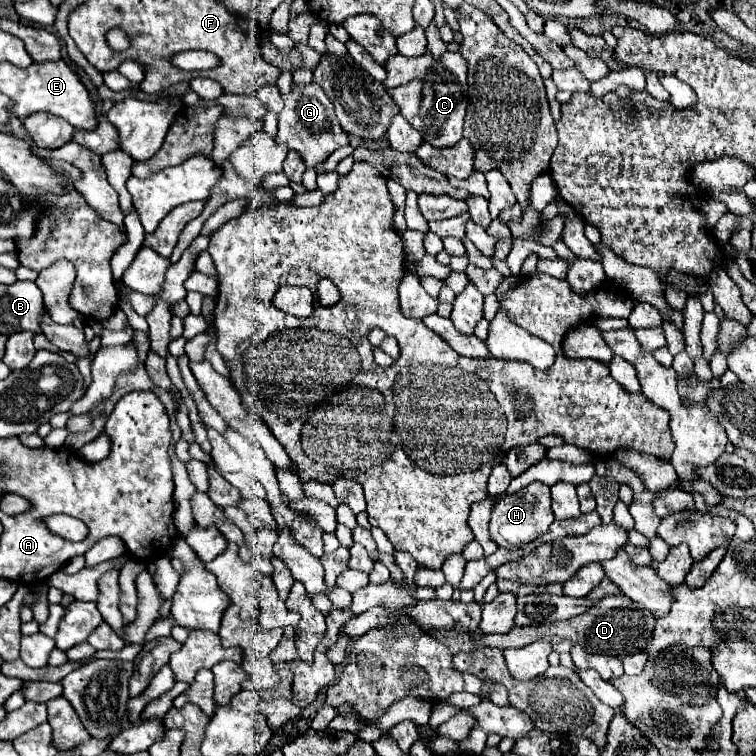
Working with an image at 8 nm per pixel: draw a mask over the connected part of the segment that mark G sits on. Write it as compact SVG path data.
M307 83L307 85L293 85L291 93L283 97L285 107L279 113L279 133L275 137L275 141L281 145L287 145L293 151L299 151L299 155L303 157L307 167L313 167L321 161L325 161L335 149L349 145L349 137L347 133L343 133L337 125L335 119L335 109L333 103L329 101L329 97L325 95L325 91L321 89L321 85L317 83Z

